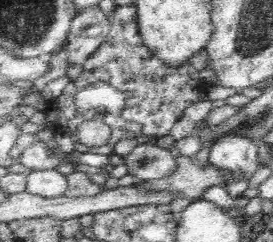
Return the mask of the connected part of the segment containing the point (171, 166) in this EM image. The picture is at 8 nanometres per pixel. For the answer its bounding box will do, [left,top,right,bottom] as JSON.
[123,145,177,181]

